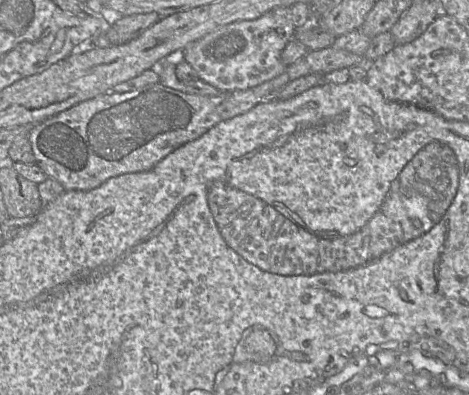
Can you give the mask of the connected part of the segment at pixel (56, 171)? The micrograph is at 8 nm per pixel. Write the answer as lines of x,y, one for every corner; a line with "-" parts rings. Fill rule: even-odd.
329,46
309,51
303,58
288,66
282,74
260,85
247,90
220,92
215,96
184,93
166,87
160,82
126,93
107,91
34,124
28,134
28,139
36,159
35,163
49,178
57,180
66,191
89,191
99,187
110,178
151,170
171,152
198,139
216,124
244,114
261,102
275,99
276,94
292,80
313,73
325,75
363,62
363,59
364,57
349,51

